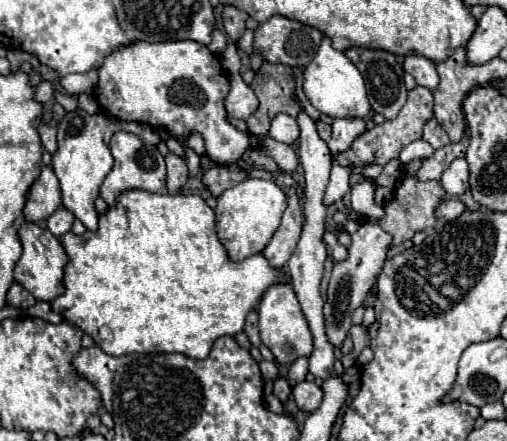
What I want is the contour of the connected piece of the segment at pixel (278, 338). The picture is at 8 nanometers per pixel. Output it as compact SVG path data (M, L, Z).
M275 282L271 284L265 294L261 296L259 302L259 332L261 332L261 342L273 352L275 360L281 364L291 364L299 356L309 356L313 350L313 340L311 340L311 330L309 324L301 312L301 306L297 302L295 290L291 282Z

